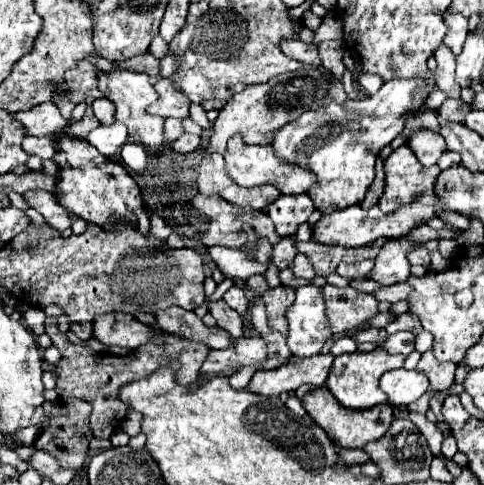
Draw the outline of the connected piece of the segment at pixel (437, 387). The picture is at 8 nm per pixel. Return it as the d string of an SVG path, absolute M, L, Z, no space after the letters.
M426 351L422 355L422 359L418 361L418 365L416 365L416 371L422 371L428 377L428 381L430 381L428 391L432 395L438 395L438 393L442 393L442 391L446 391L446 389L452 387L456 365L454 363L436 361L434 359L434 353L432 351Z

